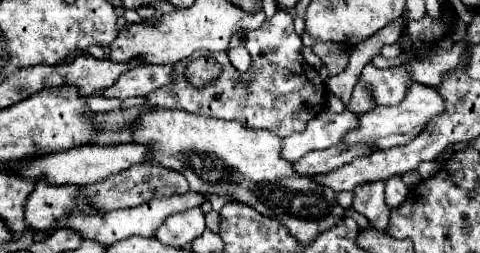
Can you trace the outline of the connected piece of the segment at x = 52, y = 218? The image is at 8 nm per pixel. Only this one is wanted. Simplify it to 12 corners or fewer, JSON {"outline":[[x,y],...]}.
{"outline":[[38,181],[26,203],[26,229],[46,231],[62,215],[88,209],[78,185]]}

